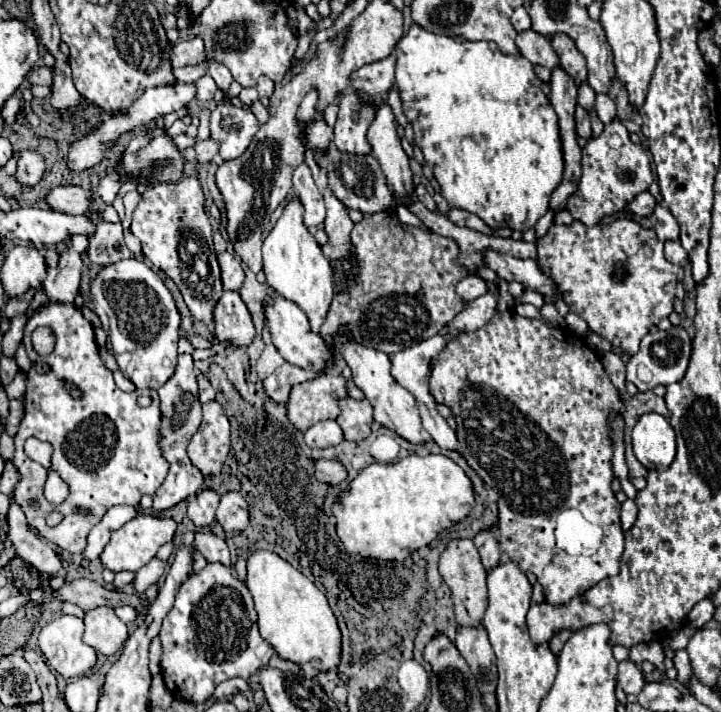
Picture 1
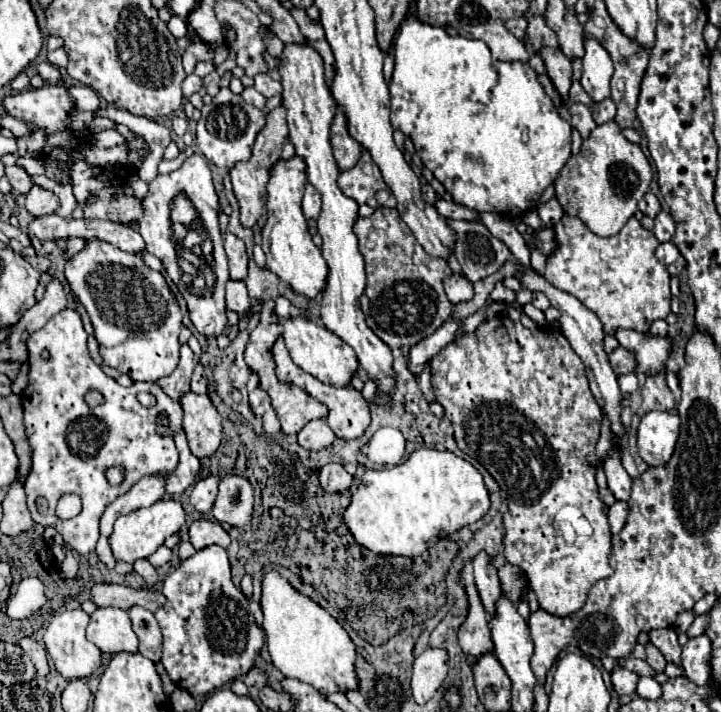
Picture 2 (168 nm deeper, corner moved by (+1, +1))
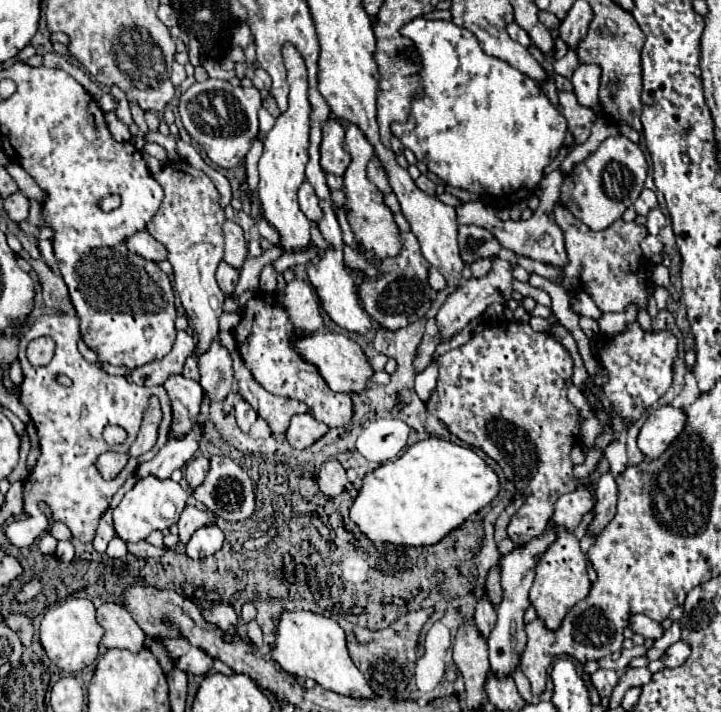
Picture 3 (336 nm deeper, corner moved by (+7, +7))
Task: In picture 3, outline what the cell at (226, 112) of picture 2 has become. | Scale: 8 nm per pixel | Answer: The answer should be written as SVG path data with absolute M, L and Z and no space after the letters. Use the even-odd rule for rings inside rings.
M208 78L206 82L196 82L182 92L178 112L186 132L202 146L202 150L214 164L222 168L236 168L258 136L260 106L262 98L254 86L232 86L226 80Z

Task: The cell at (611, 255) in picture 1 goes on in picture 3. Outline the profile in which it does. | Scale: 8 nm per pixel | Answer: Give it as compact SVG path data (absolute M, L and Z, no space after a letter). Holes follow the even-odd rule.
M562 204L554 208L556 224L564 232L566 252L570 264L564 266L564 282L562 286L568 292L584 292L596 302L602 312L622 312L626 304L636 302L640 308L648 304L646 284L650 282L652 262L640 254L640 240L646 238L646 226L638 226L636 222L624 222L622 218L610 224L606 230L594 232L578 218L574 218Z

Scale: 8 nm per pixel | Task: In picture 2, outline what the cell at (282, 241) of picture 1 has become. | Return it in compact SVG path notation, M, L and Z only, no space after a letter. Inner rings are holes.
M300 156L292 160L280 160L278 168L270 172L270 188L268 188L268 222L262 230L262 250L266 254L266 268L284 280L298 296L306 300L316 300L324 294L328 284L328 262L324 260L320 248L312 242L308 232L308 224L302 216L302 192L306 184L306 164Z

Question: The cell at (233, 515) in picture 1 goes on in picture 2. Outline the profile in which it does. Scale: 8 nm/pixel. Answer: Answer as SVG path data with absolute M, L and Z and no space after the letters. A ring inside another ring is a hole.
M224 476L220 480L212 516L224 526L246 526L252 516L252 504L254 490L250 482L242 476Z

